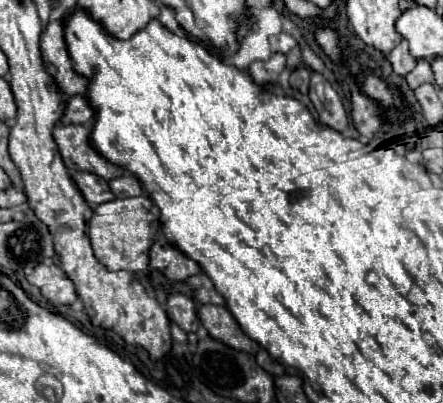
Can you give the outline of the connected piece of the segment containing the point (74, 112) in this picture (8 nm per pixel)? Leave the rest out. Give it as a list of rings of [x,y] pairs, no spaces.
[[[72,96],[64,102],[62,124],[90,124],[94,118],[94,110],[88,106],[84,96]]]

